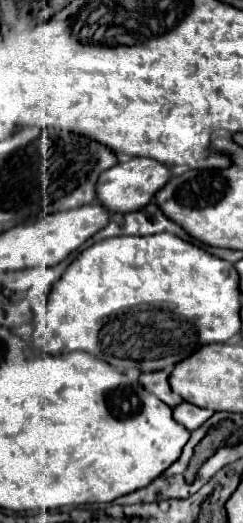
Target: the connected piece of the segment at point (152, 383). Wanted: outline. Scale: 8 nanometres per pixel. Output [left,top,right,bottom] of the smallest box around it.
[139,372,181,408]

